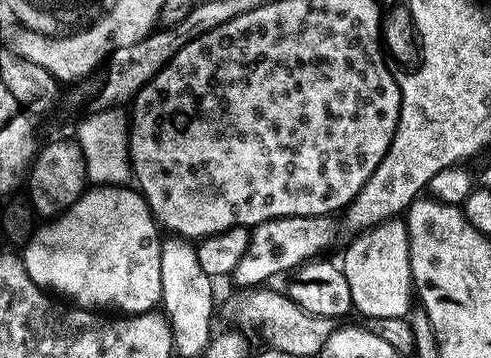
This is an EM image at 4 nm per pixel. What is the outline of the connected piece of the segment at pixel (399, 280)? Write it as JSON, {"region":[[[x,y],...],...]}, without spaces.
{"region":[[[401,218],[385,219],[375,227],[367,227],[346,247],[340,258],[348,290],[352,292],[352,308],[363,315],[363,320],[372,318],[402,318],[409,316],[416,299],[410,264],[410,238]]]}

